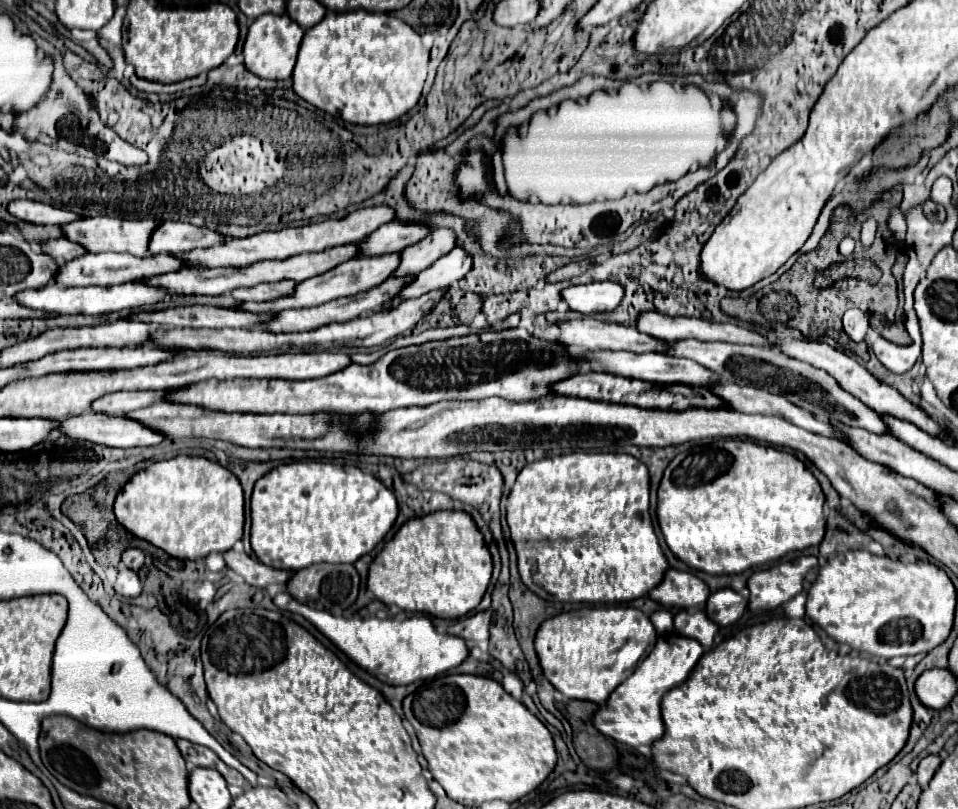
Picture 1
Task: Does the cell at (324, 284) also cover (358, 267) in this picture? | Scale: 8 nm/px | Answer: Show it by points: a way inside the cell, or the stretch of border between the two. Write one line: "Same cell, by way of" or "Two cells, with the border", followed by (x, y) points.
Same cell, by way of (345, 279)

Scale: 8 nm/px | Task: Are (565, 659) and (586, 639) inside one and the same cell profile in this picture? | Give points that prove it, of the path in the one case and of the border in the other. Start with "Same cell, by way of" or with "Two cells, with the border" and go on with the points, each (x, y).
Same cell, by way of (566, 652)

